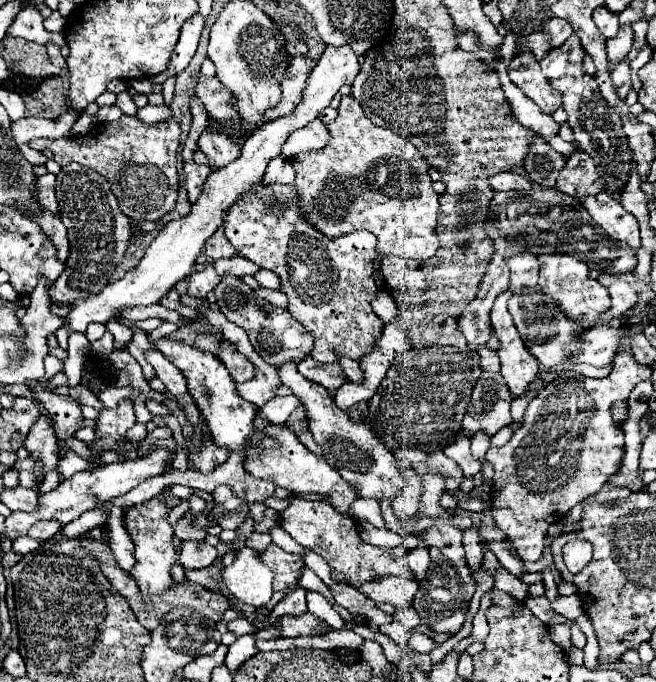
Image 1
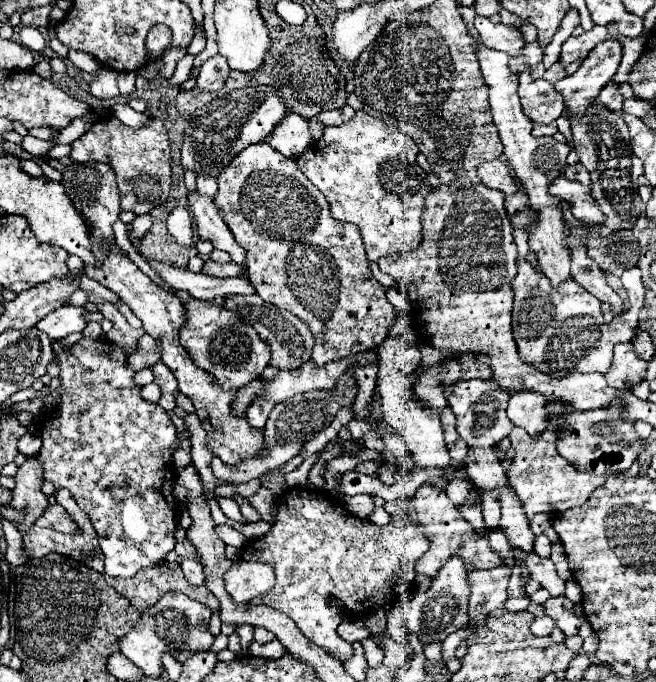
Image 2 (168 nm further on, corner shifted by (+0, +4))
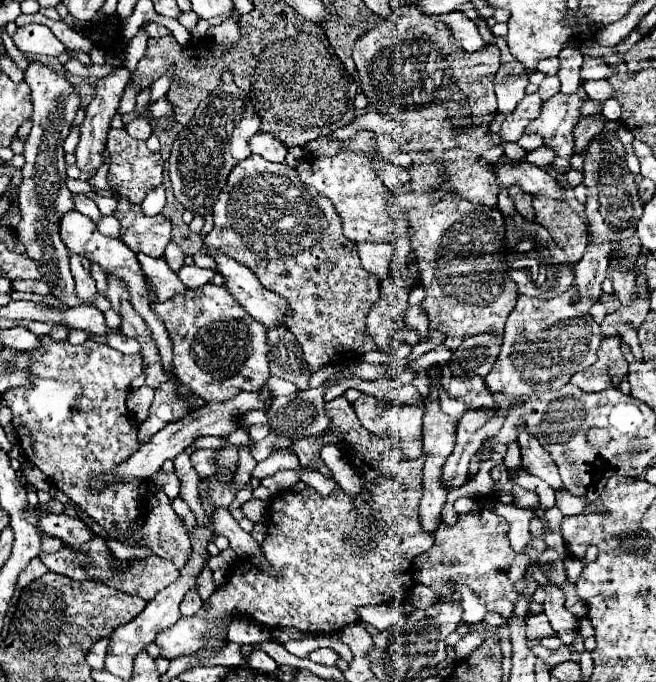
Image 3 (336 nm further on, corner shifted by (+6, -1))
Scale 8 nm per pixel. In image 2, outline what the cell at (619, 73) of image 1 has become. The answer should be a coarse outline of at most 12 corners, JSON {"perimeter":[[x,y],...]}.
{"perimeter":[[617,82],[599,92],[597,102],[619,112],[623,96]]}

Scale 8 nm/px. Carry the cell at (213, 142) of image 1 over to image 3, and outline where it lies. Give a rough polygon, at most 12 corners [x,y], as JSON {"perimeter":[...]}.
{"perimeter":[[251,155],[213,205],[221,251],[287,299],[309,371],[377,351],[327,197]]}

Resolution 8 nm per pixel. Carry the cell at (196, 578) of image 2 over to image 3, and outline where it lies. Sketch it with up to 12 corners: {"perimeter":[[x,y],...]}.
{"perimeter":[[195,589],[185,595],[179,611],[191,617],[201,609],[203,601]]}

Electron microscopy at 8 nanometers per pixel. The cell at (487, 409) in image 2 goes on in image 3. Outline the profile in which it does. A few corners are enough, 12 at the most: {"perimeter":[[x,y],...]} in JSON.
{"perimeter":[[425,369],[415,373],[411,383],[423,397],[429,395]]}

